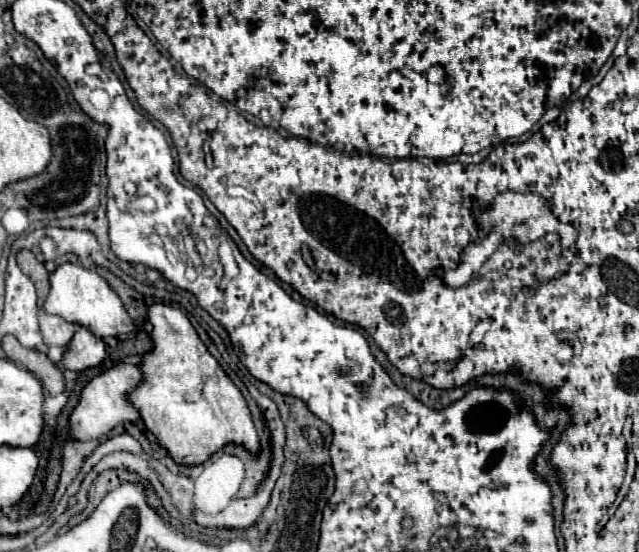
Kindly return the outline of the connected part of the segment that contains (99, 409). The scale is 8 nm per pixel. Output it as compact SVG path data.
M118 363L106 373L94 377L80 393L80 401L74 407L70 415L70 431L72 437L78 441L88 441L88 439L100 439L102 435L110 433L116 425L126 423L126 421L138 421L140 413L130 405L128 393L134 391L142 381L142 373L138 365L126 365Z

